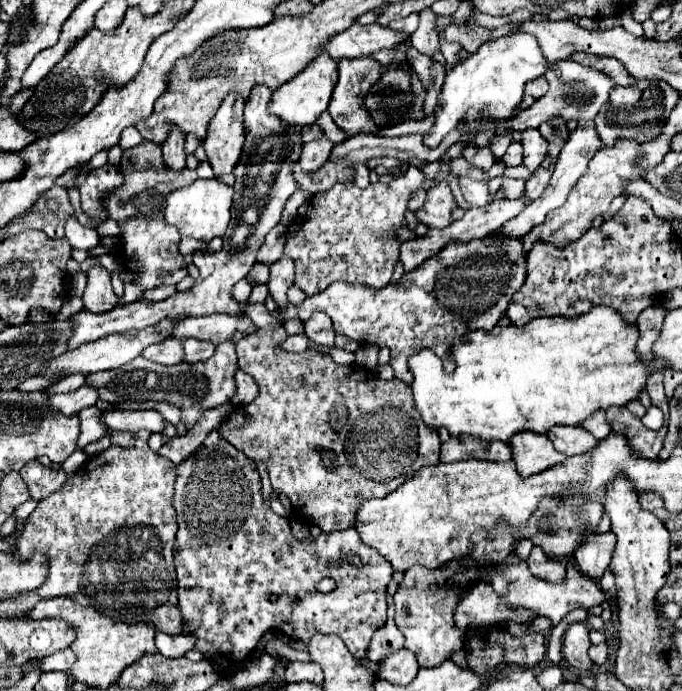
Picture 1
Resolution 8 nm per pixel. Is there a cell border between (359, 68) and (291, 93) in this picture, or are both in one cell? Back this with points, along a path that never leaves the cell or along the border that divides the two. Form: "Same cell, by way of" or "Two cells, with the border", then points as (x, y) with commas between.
Two cells, with the border (327, 110), (330, 100), (332, 99), (334, 88), (336, 87), (338, 81), (338, 62)

